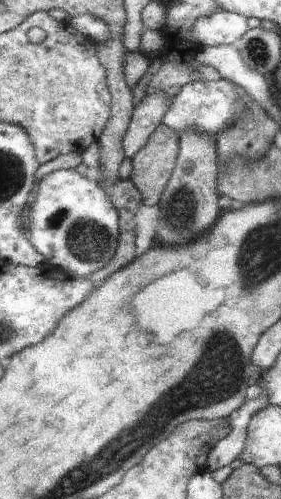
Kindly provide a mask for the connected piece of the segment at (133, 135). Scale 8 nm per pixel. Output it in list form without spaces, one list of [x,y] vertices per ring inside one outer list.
[[[153,92],[134,107],[122,141],[125,156],[133,156],[146,144],[150,134],[162,123],[172,101],[173,98],[168,98],[165,92]]]

